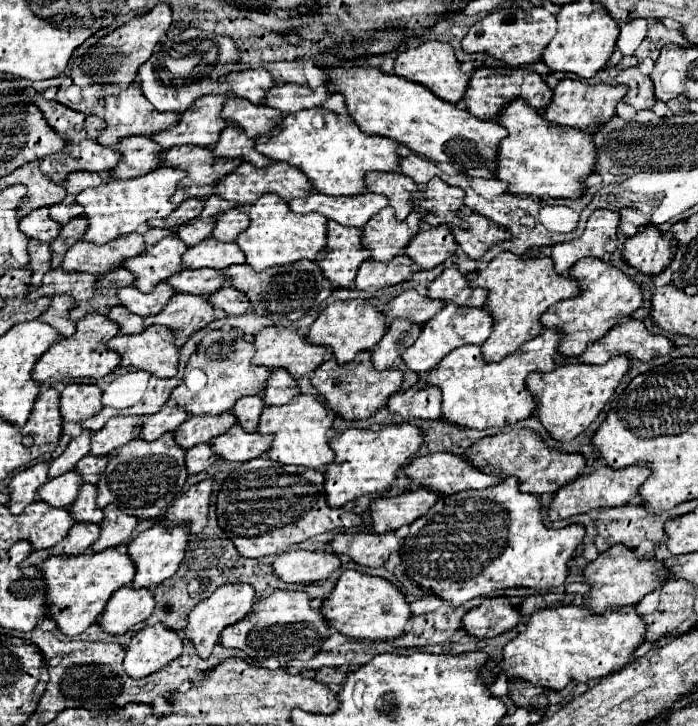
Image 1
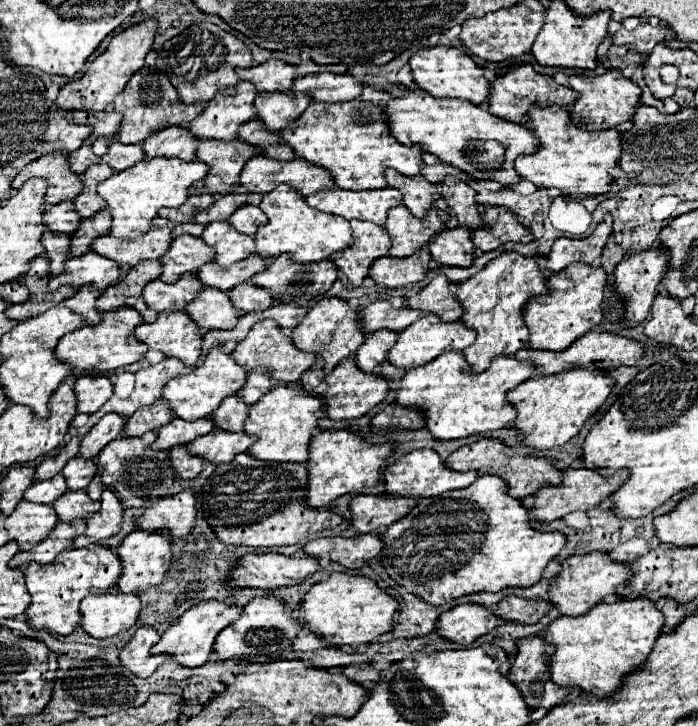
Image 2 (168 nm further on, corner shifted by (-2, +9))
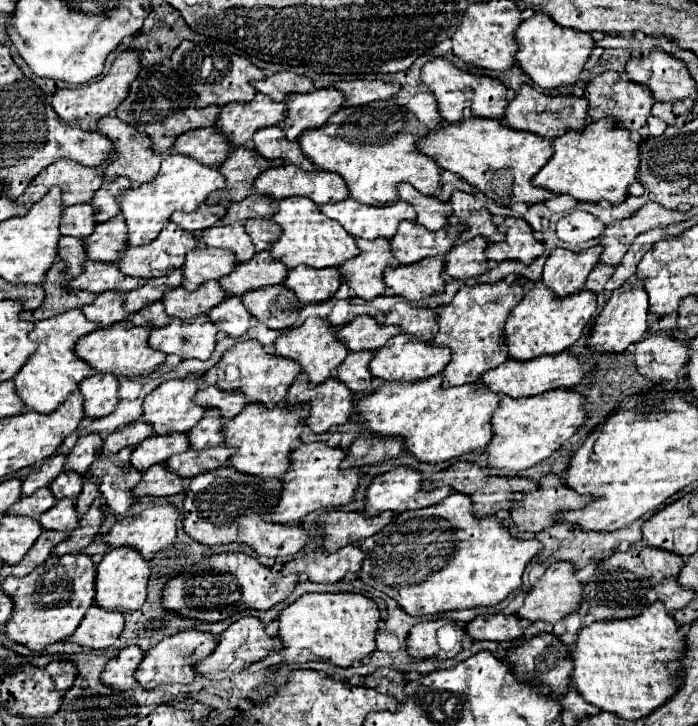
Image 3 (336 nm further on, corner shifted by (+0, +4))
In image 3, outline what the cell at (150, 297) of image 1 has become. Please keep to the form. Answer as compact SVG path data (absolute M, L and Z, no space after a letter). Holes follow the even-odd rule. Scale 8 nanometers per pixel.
M205 282L203 286L199 286L199 290L193 292L181 286L177 286L177 290L167 290L161 302L171 318L189 320L199 314L207 314L213 306L223 302L227 296L229 294L217 282Z

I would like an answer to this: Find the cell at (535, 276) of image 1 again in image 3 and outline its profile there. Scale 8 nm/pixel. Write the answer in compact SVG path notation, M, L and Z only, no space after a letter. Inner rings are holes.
M517 278L497 280L491 284L463 286L451 304L439 314L439 332L431 342L437 346L451 346L451 362L443 370L443 388L477 382L481 374L503 364L509 358L505 344L505 320L519 302L523 300L523 286Z

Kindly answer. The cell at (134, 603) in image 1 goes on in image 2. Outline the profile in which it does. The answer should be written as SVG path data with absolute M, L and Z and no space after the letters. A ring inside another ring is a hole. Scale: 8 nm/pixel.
M101 593L81 601L81 629L95 639L109 639L127 631L141 611L141 601L133 593Z

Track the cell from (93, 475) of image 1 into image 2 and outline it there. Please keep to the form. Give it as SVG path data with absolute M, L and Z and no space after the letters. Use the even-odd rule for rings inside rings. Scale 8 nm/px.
M81 457L71 459L63 469L63 477L67 481L67 487L73 491L85 489L93 479L95 469L97 469L97 465L93 459L81 459Z

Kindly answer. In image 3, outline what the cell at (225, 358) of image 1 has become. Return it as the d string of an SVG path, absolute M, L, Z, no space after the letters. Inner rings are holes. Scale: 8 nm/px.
M191 374L187 378L173 378L157 386L147 398L145 398L145 410L141 420L151 422L155 434L171 434L171 432L189 432L207 412L207 408L195 404L195 394L199 392L201 376Z

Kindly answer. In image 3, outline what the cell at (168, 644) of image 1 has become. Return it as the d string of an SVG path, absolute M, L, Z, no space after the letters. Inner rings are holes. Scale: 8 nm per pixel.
M127 646L117 654L117 660L111 658L101 674L101 680L107 686L113 686L117 690L129 690L137 688L135 682L135 670L143 660L143 650L139 646Z

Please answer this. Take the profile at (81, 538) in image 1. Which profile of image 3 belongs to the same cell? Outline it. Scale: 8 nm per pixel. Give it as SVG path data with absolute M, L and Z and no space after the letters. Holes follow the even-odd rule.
M43 530L43 534L35 540L35 544L31 546L31 550L25 554L25 558L19 564L15 564L15 566L7 566L5 568L5 572L7 572L5 578L9 574L11 576L27 576L27 574L31 574L39 564L43 564L51 556L53 548L59 542L63 542L65 538L67 538L65 532L59 532L59 530Z

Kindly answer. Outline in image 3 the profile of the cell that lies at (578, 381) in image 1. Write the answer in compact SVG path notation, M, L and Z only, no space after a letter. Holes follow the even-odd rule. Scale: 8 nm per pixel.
M571 388L547 390L543 394L537 394L535 398L503 396L499 408L493 412L491 418L495 436L485 450L489 456L489 466L515 472L531 468L559 450L563 442L567 442L585 420L585 398Z

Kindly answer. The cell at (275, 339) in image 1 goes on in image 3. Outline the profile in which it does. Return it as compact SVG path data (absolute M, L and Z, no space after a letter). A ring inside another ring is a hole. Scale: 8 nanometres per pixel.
M259 340L237 342L231 350L227 350L223 354L223 358L217 366L219 366L217 386L221 390L243 390L247 396L247 402L263 402L267 406L281 404L287 396L289 386L301 372L301 366L295 360L277 358L277 354L265 352L265 348L263 348L263 344L259 344Z

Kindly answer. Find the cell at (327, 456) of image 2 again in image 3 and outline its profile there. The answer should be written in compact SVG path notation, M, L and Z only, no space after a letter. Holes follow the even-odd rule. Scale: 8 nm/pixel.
M311 442L311 444L301 444L291 452L293 466L291 470L283 476L283 492L281 492L281 502L271 514L271 520L281 520L283 524L293 524L307 516L309 512L321 510L321 508L335 508L335 506L345 506L353 500L359 482L363 478L361 468L341 468L341 462L345 458L345 452L335 446L327 446L325 442Z

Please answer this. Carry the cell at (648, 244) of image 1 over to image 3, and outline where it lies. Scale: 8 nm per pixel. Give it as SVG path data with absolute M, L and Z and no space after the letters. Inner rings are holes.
M631 278L629 286L621 286L613 290L601 314L595 318L589 346L597 352L625 352L631 344L639 342L647 332L647 314L649 314L649 298L643 282L639 278Z

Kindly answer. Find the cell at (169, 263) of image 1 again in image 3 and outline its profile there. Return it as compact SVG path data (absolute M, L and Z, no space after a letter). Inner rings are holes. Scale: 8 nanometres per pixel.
M195 248L187 254L183 264L183 288L195 290L207 280L217 280L225 274L231 274L237 260L231 250L221 248Z

